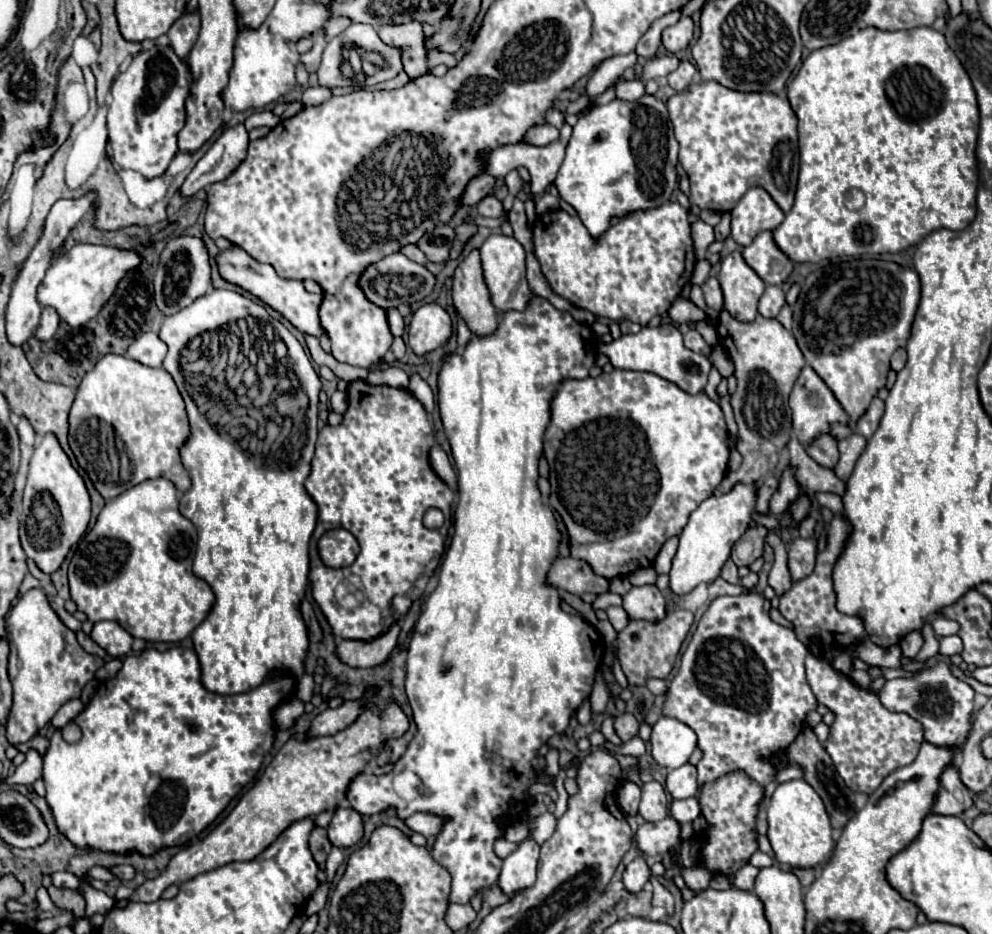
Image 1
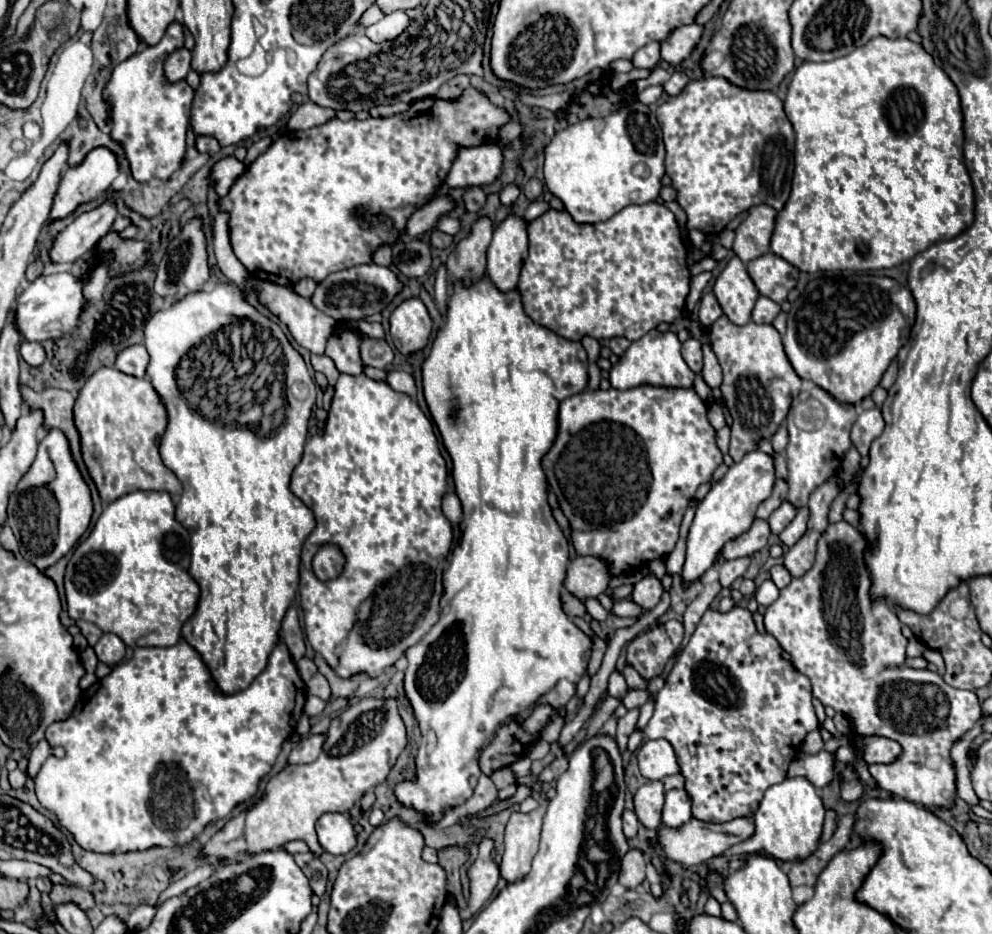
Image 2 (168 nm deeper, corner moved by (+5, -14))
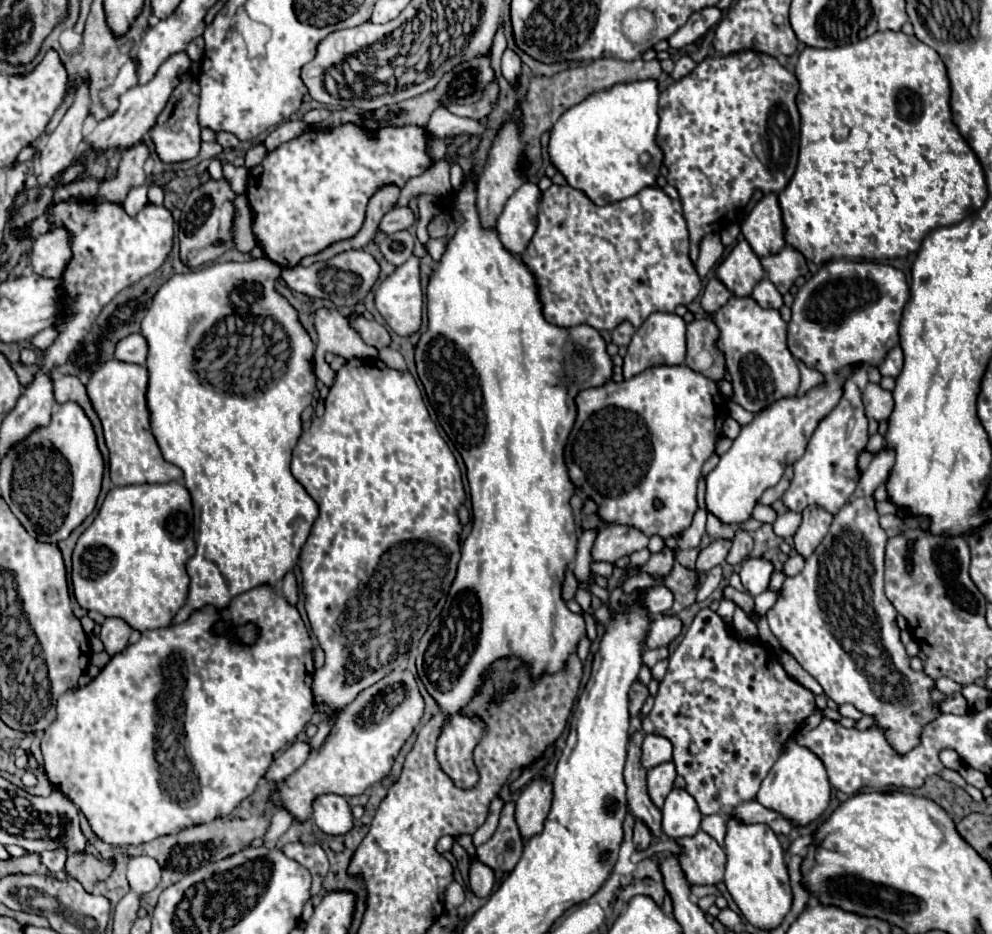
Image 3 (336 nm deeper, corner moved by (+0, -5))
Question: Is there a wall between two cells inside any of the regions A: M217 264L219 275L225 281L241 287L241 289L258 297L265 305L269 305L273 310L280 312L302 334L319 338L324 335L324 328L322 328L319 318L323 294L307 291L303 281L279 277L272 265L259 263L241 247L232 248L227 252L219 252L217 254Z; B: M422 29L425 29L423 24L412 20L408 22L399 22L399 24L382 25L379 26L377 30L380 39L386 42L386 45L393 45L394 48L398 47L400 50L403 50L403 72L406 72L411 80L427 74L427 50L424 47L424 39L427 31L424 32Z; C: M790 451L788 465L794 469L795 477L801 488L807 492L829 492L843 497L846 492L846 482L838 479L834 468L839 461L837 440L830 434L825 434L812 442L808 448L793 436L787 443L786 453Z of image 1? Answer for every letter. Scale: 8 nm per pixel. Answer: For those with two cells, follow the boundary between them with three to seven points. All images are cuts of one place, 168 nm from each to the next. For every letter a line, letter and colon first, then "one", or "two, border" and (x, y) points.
A: one
B: one
C: two, border (806, 448), (805, 450), (819, 464), (833, 470)

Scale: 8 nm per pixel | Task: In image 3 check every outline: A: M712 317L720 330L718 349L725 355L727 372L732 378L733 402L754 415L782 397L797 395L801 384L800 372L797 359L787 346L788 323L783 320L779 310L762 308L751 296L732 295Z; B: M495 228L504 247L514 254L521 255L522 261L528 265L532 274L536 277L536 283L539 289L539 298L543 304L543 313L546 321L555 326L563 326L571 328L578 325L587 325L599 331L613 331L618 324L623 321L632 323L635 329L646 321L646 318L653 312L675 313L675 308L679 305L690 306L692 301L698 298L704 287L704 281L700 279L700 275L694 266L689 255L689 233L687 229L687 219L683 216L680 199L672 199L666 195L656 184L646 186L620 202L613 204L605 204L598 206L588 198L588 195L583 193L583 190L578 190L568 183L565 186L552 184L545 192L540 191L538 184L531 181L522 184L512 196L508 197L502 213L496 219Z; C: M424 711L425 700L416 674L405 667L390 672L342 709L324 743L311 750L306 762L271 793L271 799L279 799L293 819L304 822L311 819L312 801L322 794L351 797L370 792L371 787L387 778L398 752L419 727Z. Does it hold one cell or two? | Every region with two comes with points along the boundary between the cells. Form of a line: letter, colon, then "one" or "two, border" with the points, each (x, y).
A: one
B: two, border (543, 192), (538, 203), (537, 224), (521, 255)
C: one

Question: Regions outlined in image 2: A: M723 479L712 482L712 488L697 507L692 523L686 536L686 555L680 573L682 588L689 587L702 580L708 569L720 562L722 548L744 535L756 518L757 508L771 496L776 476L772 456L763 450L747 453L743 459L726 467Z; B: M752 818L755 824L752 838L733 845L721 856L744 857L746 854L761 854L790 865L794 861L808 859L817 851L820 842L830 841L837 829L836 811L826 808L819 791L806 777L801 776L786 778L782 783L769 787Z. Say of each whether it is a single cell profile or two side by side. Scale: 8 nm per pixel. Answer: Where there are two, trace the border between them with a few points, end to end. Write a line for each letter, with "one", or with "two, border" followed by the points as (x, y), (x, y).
A: one
B: two, border (826, 808), (823, 825), (820, 841)

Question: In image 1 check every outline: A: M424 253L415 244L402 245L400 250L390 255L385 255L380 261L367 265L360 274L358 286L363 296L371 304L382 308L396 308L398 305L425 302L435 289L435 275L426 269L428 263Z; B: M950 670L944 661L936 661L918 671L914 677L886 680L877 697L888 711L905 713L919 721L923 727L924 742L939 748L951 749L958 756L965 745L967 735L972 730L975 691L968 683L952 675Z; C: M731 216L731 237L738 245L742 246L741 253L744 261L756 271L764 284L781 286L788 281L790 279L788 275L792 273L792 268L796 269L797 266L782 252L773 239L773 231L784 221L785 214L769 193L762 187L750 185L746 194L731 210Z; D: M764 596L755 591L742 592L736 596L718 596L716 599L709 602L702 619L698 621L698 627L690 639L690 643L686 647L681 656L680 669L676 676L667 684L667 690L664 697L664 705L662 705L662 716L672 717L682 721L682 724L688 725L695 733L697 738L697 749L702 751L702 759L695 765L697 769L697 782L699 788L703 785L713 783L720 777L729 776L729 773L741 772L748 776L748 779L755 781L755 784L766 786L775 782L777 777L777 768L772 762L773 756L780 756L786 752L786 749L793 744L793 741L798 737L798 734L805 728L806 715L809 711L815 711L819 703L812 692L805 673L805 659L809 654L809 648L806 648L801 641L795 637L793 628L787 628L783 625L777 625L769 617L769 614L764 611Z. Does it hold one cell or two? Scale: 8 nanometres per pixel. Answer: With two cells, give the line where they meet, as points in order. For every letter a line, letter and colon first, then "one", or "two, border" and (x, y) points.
A: two, border (396, 252), (401, 252), (412, 260), (424, 265)
B: one
C: two, border (772, 232), (762, 230), (750, 244), (742, 247)
D: one

